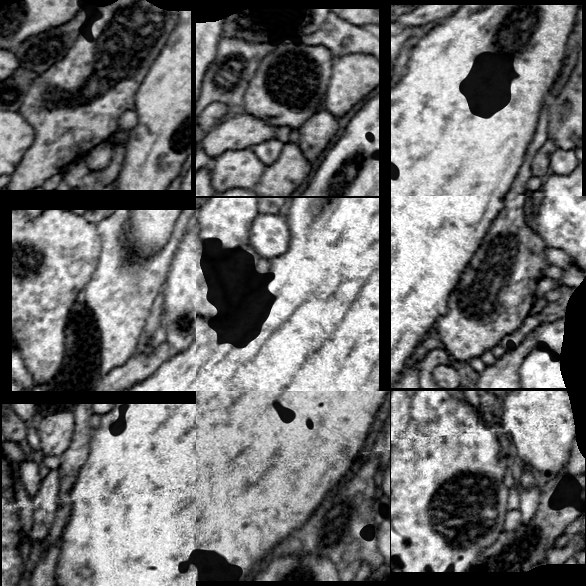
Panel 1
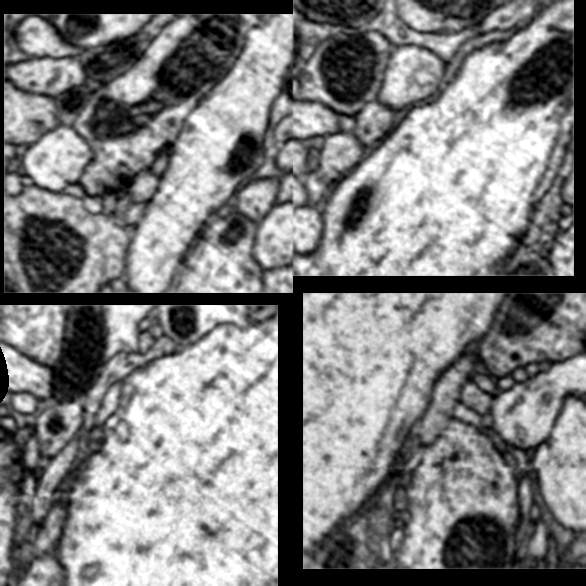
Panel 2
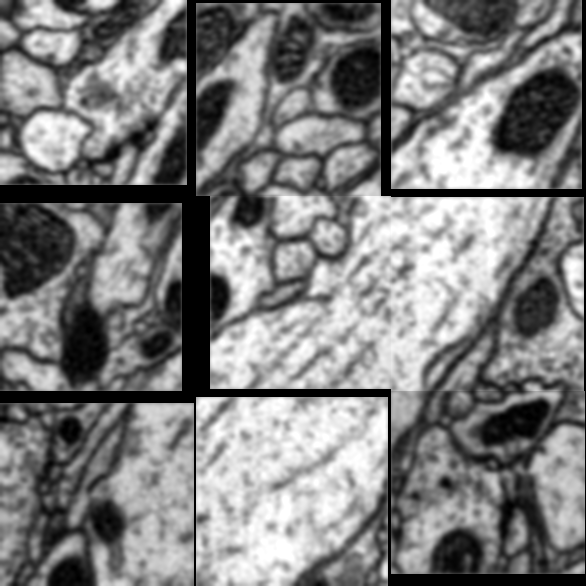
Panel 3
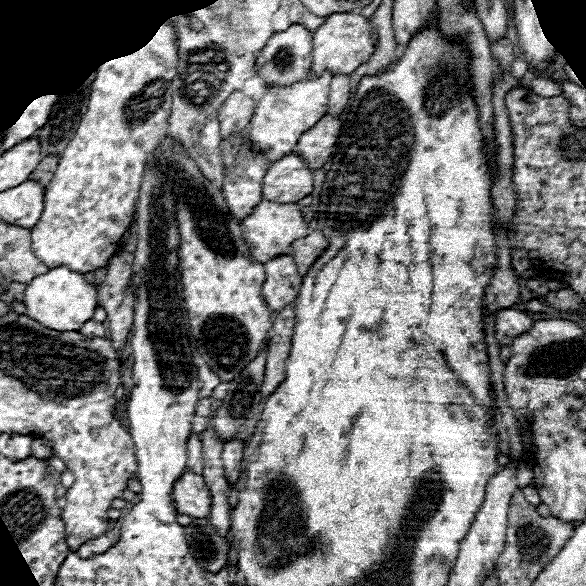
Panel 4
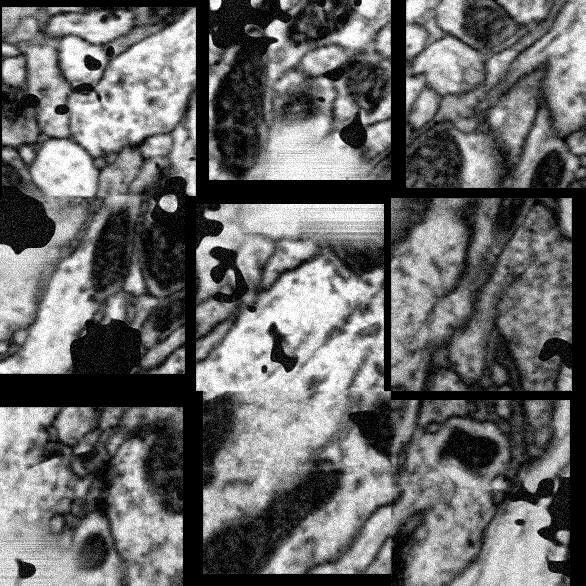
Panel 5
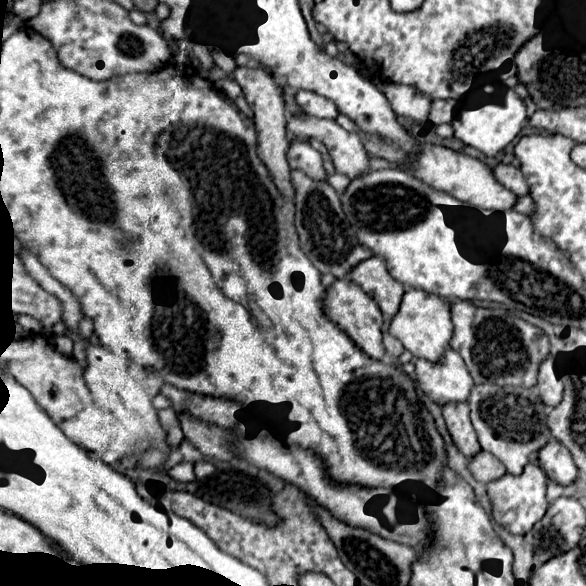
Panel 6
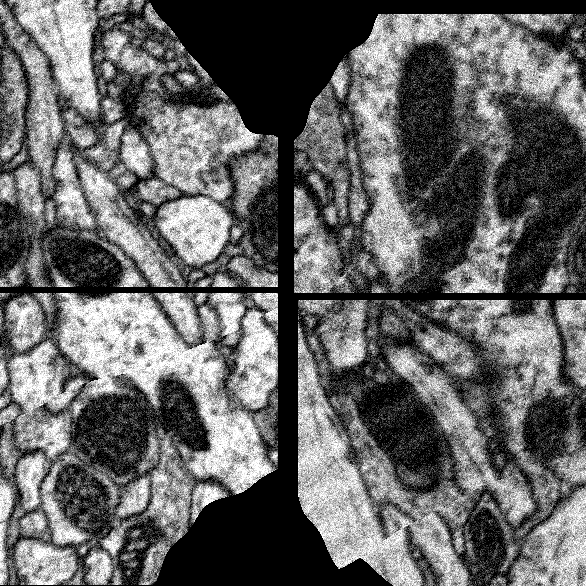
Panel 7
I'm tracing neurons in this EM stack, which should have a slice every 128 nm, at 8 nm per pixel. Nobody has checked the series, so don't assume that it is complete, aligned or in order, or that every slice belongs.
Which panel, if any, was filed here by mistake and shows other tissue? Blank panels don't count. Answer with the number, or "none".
none

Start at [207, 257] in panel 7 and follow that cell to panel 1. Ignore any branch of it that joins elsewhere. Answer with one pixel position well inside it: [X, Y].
[0, 144]

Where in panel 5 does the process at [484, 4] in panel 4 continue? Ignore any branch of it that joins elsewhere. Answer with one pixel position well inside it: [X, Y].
[580, 144]

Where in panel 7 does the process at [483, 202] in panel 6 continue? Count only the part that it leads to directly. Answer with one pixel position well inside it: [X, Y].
[117, 224]

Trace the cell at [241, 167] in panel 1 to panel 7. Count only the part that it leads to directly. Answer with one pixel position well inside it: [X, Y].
[35, 429]

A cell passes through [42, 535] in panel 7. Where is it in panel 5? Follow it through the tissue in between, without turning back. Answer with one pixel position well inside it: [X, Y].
[427, 104]

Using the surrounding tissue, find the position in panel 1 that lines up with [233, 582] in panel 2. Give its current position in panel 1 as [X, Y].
[244, 549]

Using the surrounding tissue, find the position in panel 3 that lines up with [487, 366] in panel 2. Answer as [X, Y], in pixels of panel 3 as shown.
[475, 385]

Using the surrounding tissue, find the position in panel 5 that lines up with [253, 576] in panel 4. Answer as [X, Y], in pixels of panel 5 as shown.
[110, 505]

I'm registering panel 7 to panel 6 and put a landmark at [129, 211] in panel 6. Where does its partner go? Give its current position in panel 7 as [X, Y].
[452, 135]

